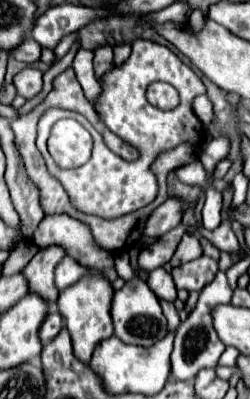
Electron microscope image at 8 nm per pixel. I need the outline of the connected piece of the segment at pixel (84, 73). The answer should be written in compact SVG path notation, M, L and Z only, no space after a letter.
M78 50L76 52L76 58L72 62L72 68L76 72L76 78L78 78L84 94L86 94L86 98L90 102L94 102L96 96L100 94L100 84L96 82L96 76L94 76L92 58L94 58L94 52L90 52L90 50Z

